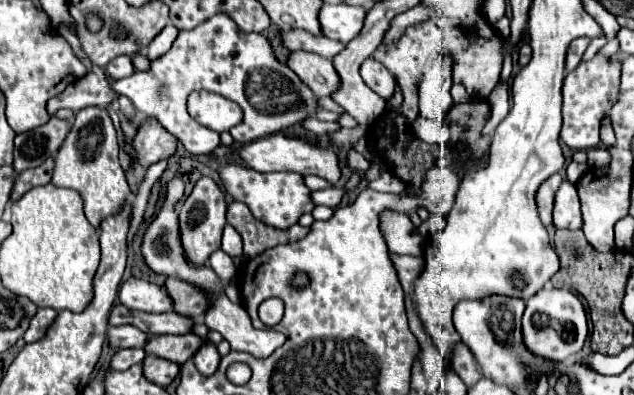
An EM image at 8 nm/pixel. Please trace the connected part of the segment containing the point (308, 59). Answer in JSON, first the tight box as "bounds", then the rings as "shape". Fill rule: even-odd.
{"bounds":[287,52,339,96],"shape":[[[291,52],[287,60],[289,68],[315,92],[315,96],[331,96],[339,90],[339,74],[333,68],[333,62],[309,52]]]}

